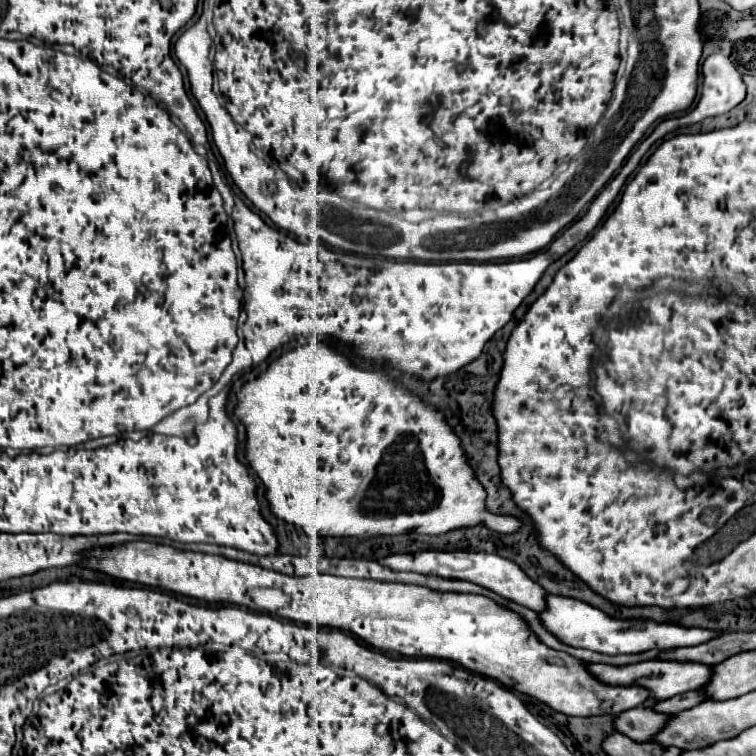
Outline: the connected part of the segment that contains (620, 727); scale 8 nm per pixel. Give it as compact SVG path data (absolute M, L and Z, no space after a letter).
M640 706L634 710L622 712L614 720L614 726L620 734L624 734L636 742L648 742L662 730L662 724L668 724L668 720L670 720L668 714L660 714L652 708Z

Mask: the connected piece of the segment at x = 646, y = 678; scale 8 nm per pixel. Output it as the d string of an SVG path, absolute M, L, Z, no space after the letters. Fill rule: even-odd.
M648 660L628 666L610 666L610 664L588 664L588 670L606 684L620 684L620 686L644 686L652 692L656 700L668 700L676 694L684 694L690 690L704 688L712 678L712 666L700 662L676 662L676 660Z

